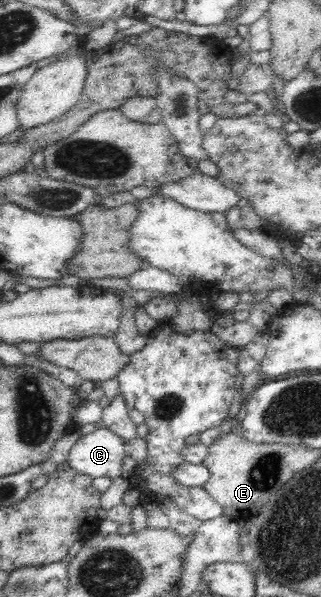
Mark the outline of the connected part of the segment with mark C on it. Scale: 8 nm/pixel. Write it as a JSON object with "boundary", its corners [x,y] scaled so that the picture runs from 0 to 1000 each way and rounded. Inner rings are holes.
{"boundary":[[[302,717],[240,735],[212,759],[209,776],[227,787],[287,801],[340,799],[355,804],[377,797],[389,764],[389,737],[333,717]]]}

